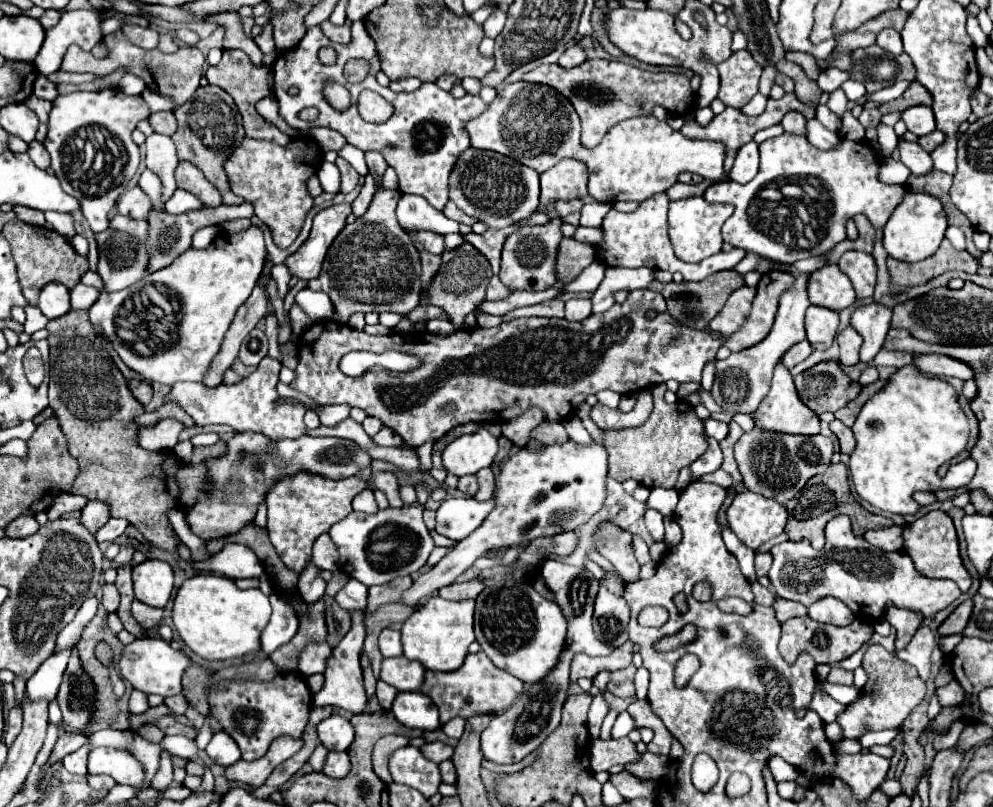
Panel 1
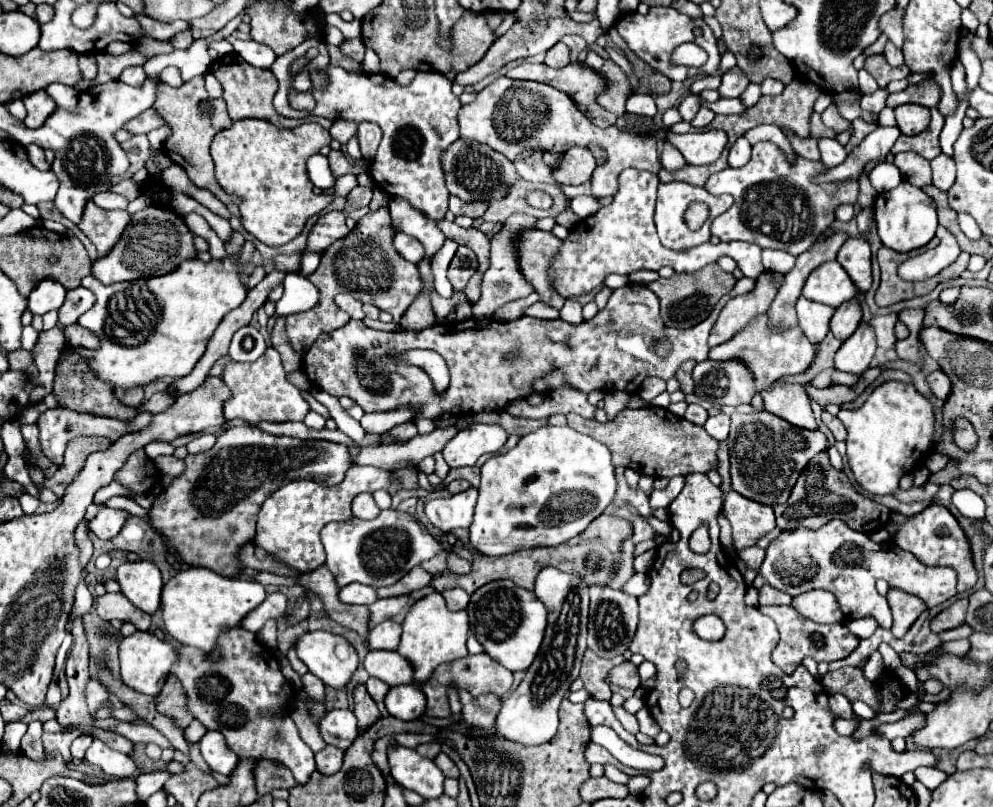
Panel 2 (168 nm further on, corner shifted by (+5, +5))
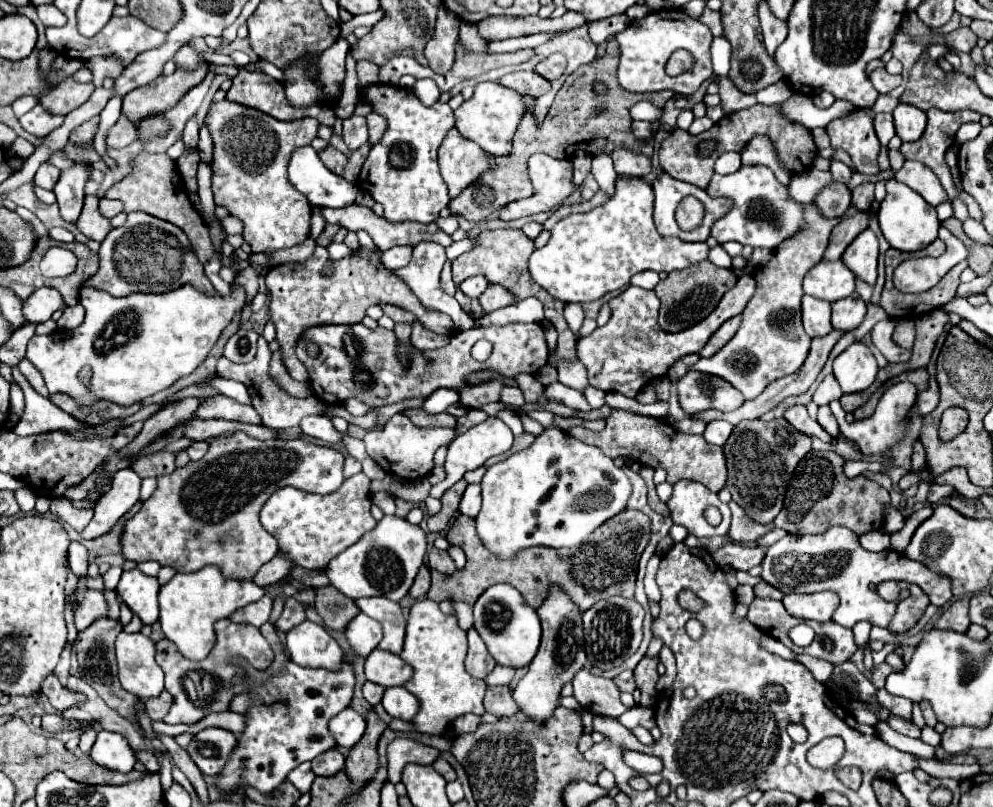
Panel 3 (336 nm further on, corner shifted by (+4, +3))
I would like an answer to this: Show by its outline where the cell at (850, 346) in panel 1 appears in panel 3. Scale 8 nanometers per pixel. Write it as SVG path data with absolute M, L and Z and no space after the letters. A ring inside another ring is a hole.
M851 294L849 298L837 300L831 306L833 306L833 316L831 316L833 328L841 330L841 332L855 330L863 322L863 318L867 314L867 306L857 294Z

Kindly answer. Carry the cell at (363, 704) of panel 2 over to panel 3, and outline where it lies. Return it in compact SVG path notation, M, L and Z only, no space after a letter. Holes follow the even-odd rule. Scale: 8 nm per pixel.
M371 708L365 714L367 730L363 738L349 750L345 772L353 780L353 788L361 788L367 780L375 776L377 770L377 740L381 732L387 728L387 724L377 716L377 712Z

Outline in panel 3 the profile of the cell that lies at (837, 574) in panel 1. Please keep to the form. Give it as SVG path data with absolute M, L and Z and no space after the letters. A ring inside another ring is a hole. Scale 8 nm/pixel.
M833 526L823 534L817 536L783 536L777 544L767 548L763 558L763 574L761 578L781 590L783 594L811 594L821 590L831 590L839 596L839 606L835 610L832 620L845 628L853 628L859 620L867 620L875 626L887 628L893 614L895 604L885 602L873 586L885 580L903 580L917 584L927 596L933 606L943 606L953 598L951 580L945 574L929 570L923 562L909 560L903 552L883 550L883 552L869 552L859 544L859 536L843 526Z

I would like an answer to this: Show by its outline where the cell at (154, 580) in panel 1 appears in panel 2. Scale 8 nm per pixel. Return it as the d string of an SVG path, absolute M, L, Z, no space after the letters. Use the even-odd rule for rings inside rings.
M146 560L124 562L118 568L116 580L120 584L122 594L146 614L154 614L160 608L162 574L156 564Z

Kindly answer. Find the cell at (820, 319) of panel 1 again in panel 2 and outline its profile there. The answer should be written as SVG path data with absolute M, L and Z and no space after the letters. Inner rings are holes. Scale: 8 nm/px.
M800 296L796 302L796 314L798 314L798 326L804 330L806 338L812 344L820 344L828 334L828 324L834 314L834 308Z

